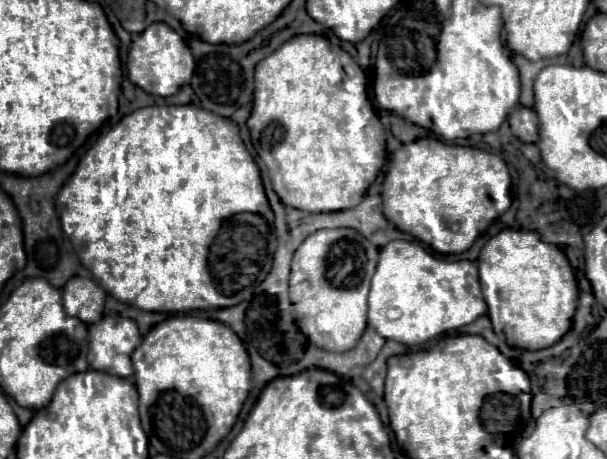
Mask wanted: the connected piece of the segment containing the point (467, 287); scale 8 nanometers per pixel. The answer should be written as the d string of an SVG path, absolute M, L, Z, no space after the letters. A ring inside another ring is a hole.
M393 240L380 249L368 307L368 325L384 339L408 347L422 345L446 331L458 330L486 313L476 263L438 259L416 240Z

